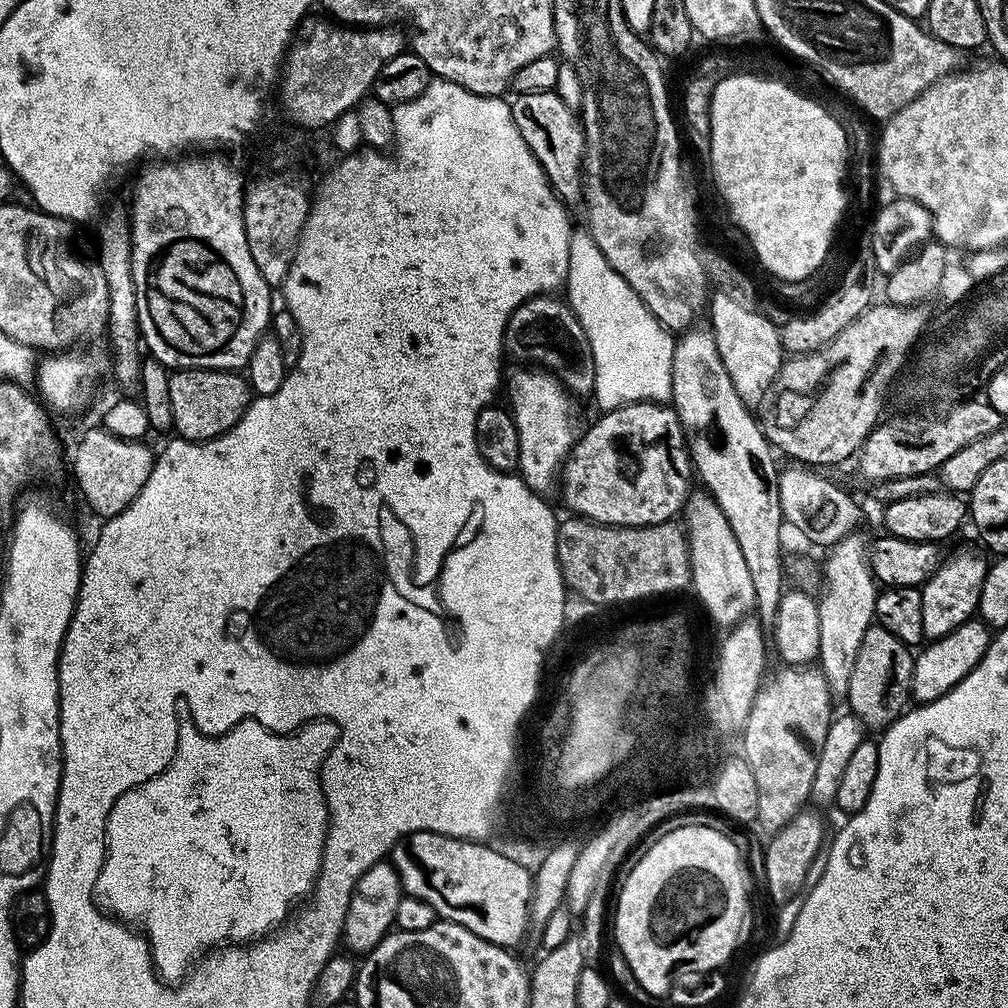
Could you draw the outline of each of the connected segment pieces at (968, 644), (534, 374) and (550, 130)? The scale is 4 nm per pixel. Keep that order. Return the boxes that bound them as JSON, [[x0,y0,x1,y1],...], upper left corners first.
[[912,618,990,705],[506,366,578,494],[511,90,584,202]]

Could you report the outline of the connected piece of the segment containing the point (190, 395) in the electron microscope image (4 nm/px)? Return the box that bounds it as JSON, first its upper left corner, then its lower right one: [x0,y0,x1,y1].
[170,368,250,442]

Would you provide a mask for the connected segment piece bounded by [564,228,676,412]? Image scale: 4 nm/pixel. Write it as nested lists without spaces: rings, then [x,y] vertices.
[[[573,229],[570,240],[570,261],[567,267],[565,289],[568,288],[567,303],[578,318],[583,332],[590,342],[591,352],[595,362],[594,401],[601,411],[612,411],[624,404],[651,400],[655,403],[665,403],[671,399],[673,382],[673,350],[675,337],[667,328],[662,327],[656,318],[650,314],[645,303],[638,298],[633,288],[617,271],[614,271],[605,255],[598,249],[592,233],[588,229]]]

